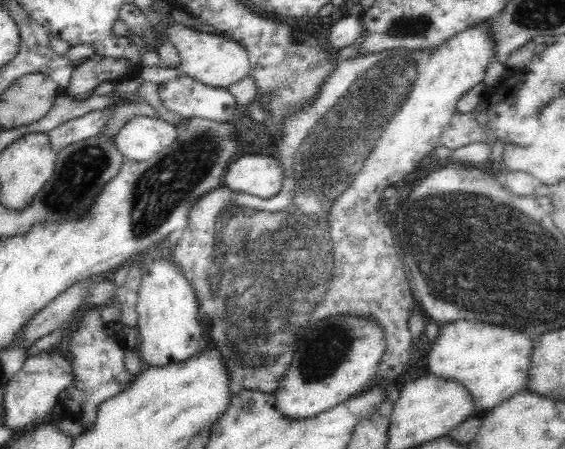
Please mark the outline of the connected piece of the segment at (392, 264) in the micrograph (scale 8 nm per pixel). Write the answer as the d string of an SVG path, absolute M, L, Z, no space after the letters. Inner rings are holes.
M488 19L455 33L453 37L443 41L433 50L390 48L376 53L358 53L356 57L341 59L335 69L331 71L326 82L323 83L318 96L304 108L291 112L284 121L284 132L276 140L277 159L284 171L283 183L279 193L274 197L259 198L244 192L233 192L232 189L221 183L219 187L205 193L205 196L195 201L191 205L191 209L187 209L187 227L183 229L182 236L176 242L173 260L183 267L181 272L184 273L184 276L190 281L191 287L195 290L199 302L199 321L203 321L203 325L207 323L210 326L208 329L210 339L215 341L222 351L224 364L230 373L231 387L235 390L243 388L256 389L263 393L275 392L279 387L280 378L289 366L291 356L295 355L296 346L317 325L317 321L311 321L311 317L325 319L325 317L331 317L337 313L370 315L370 317L374 317L375 321L378 321L379 325L382 325L386 335L386 348L371 384L381 384L383 379L393 379L405 371L405 367L409 363L411 349L415 345L411 331L407 326L407 319L409 319L409 311L413 309L413 305L418 305L418 303L416 300L413 301L403 263L399 261L393 231L383 222L377 209L379 202L384 198L385 188L395 181L401 181L407 177L419 165L423 157L427 157L433 149L438 147L443 129L449 125L450 118L457 113L459 99L478 83L483 82L488 65L495 61L495 51L497 48L495 48L495 40Z

